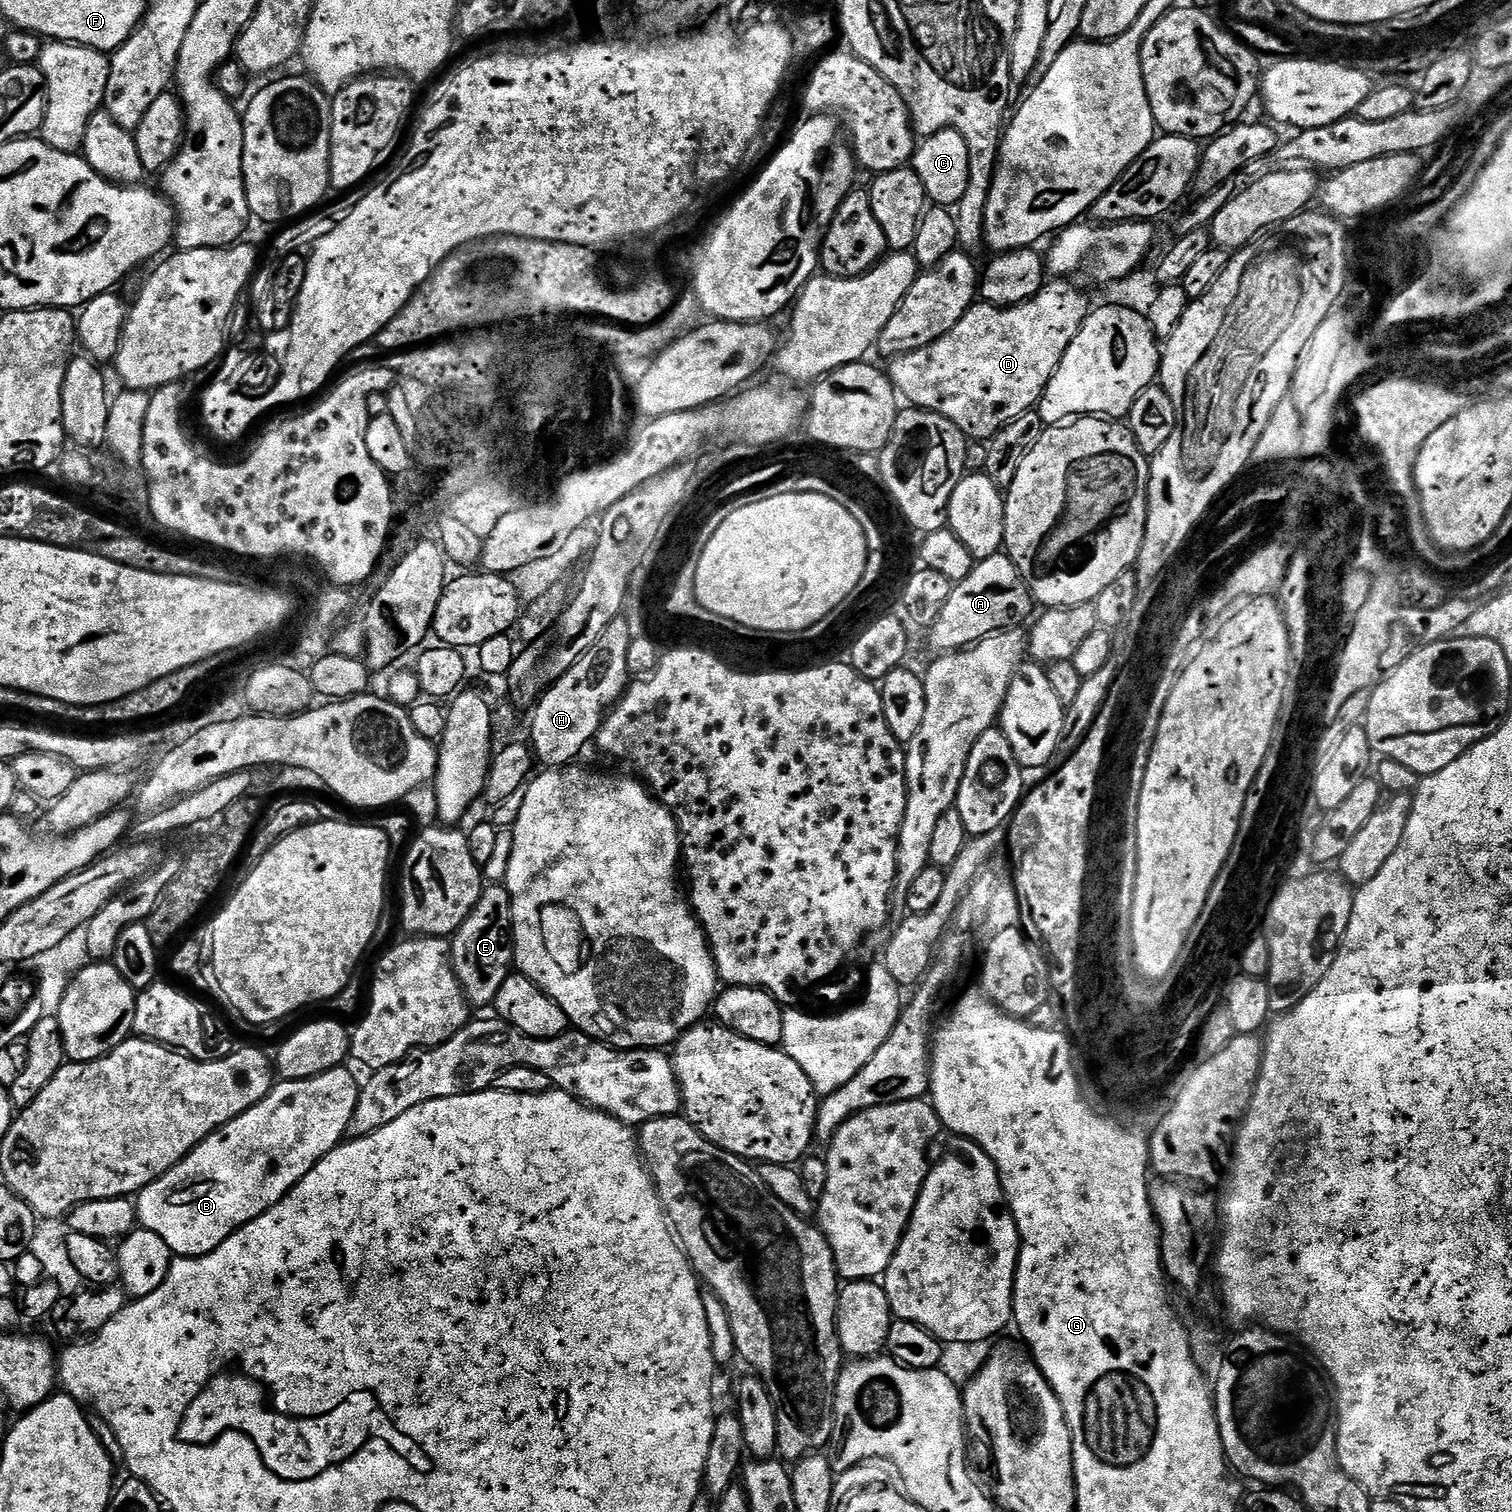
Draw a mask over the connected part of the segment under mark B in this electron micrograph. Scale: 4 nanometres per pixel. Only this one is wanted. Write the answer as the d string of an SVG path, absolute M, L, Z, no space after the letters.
M331 1068L312 1079L280 1080L262 1102L210 1134L185 1160L141 1190L134 1200L139 1227L158 1234L170 1246L173 1257L209 1256L239 1228L282 1202L284 1195L347 1135L361 1089L359 1079L347 1068Z

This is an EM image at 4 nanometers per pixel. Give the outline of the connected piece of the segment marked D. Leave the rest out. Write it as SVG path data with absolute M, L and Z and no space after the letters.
M1052 278L1045 283L1038 294L1034 294L1034 298L1030 298L1021 304L1015 304L1009 308L999 308L997 304L986 304L983 302L973 303L962 319L958 322L958 326L954 326L954 330L950 330L942 338L938 338L934 342L930 342L930 346L922 346L922 350L914 350L905 356L897 356L891 361L892 364L886 368L886 375L892 381L892 387L896 389L901 397L908 399L907 403L913 408L924 408L928 412L936 412L942 418L946 418L950 422L954 422L954 426L958 426L958 430L969 441L987 442L1002 426L1006 426L1014 418L1018 418L1022 414L1033 411L1039 405L1041 398L1044 396L1046 386L1050 382L1050 378L1058 370L1058 366L1062 362L1062 358L1066 354L1066 350L1070 346L1070 342L1074 342L1074 338L1078 334L1078 330L1082 330L1082 326L1086 322L1090 311L1090 303L1080 292L1081 289L1075 283L1069 282L1063 278Z

